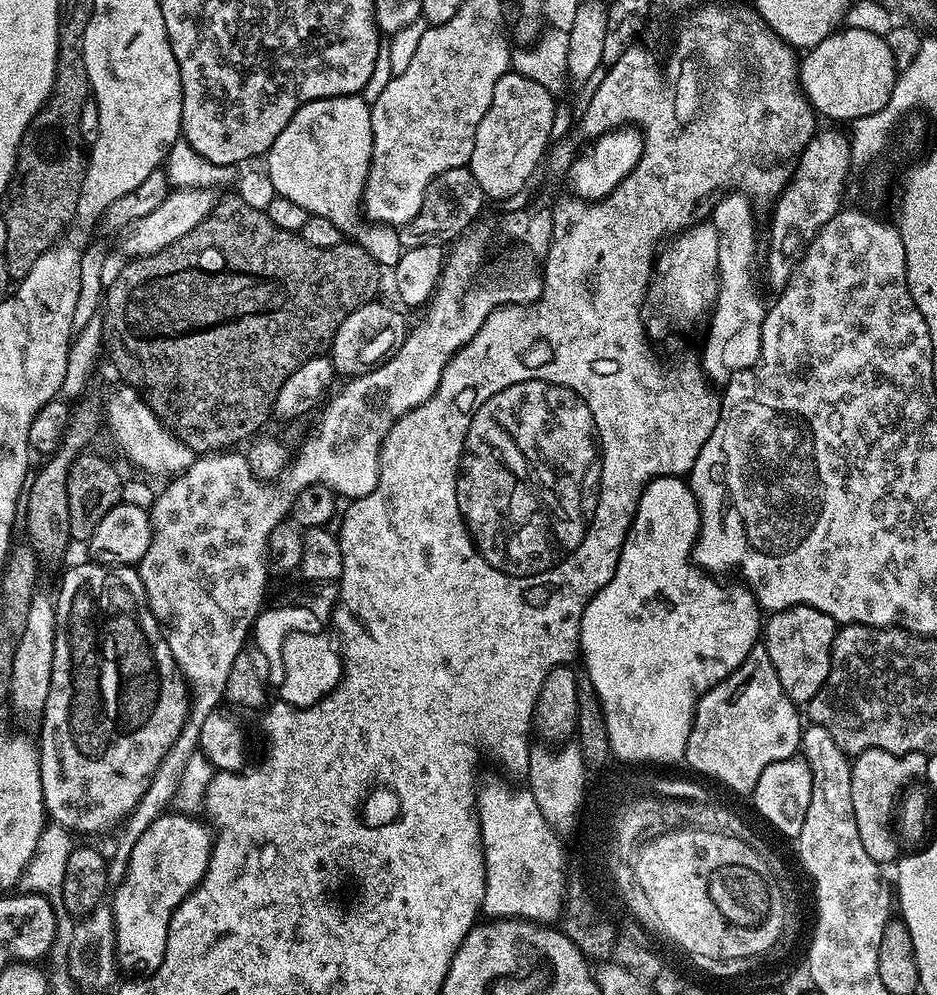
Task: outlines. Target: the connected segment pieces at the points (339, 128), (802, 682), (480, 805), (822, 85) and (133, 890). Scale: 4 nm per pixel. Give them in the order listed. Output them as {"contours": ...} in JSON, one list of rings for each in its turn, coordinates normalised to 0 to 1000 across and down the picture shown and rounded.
{"contours":[[[[386,95],[333,101],[323,105],[305,123],[305,131],[292,139],[284,154],[284,170],[295,196],[318,203],[330,217],[352,219],[364,235],[384,245],[407,270],[418,271],[429,259],[432,242],[429,237],[427,242],[419,226],[394,223],[386,216],[398,147],[397,111]]],[[[859,607],[825,615],[819,620],[813,631],[813,646],[822,657],[822,665],[826,665],[826,673],[830,673],[830,685],[835,685],[835,693],[839,693],[846,708],[860,710],[869,697],[877,693],[882,677],[886,677],[888,646],[893,630],[892,623],[886,621],[886,617]]],[[[523,790],[509,801],[509,820],[519,870],[519,898],[513,916],[523,923],[554,923],[584,929],[594,926],[601,920],[605,896],[604,860],[600,858],[597,839],[580,822],[568,797]]],[[[906,26],[898,27],[895,30],[888,33],[887,36],[882,37],[877,42],[873,42],[871,48],[861,49],[860,55],[862,56],[853,61],[854,65],[854,85],[858,90],[859,95],[862,101],[866,102],[868,110],[876,118],[885,117],[885,122],[896,123],[892,121],[918,121],[921,117],[926,117],[926,119],[934,119],[939,112],[941,112],[950,103],[950,94],[954,90],[956,85],[956,78],[958,75],[958,69],[956,63],[954,62],[954,54],[950,52],[950,46],[946,46],[942,36],[938,36],[935,33],[928,33],[926,30],[914,29]]],[[[176,818],[160,826],[152,842],[143,846],[132,883],[123,889],[117,901],[117,912],[124,932],[124,967],[129,978],[146,977],[144,980],[153,983],[162,980],[169,975],[169,971],[173,971],[181,923],[188,912],[213,889],[213,883],[222,873],[222,863],[226,861],[228,840],[217,827],[215,828],[204,819]]]]}

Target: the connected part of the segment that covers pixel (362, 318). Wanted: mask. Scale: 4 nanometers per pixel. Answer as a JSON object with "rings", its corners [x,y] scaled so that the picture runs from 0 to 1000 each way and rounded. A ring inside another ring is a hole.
{"rings":[[[406,305],[387,306],[385,310],[378,312],[378,316],[374,316],[369,324],[361,328],[361,336],[356,336],[352,361],[355,371],[362,377],[364,374],[367,380],[390,378],[395,372],[420,360],[420,356],[425,356],[431,341],[435,339],[438,326],[431,323],[432,315],[426,309],[417,310],[414,306]]]}

